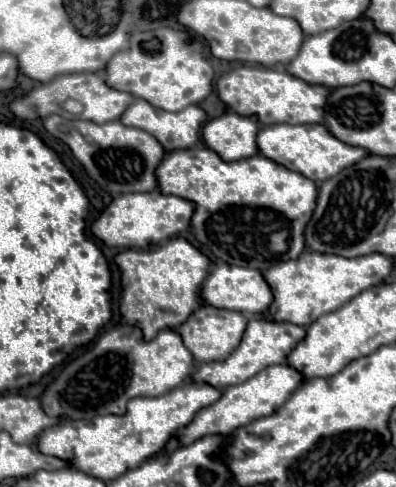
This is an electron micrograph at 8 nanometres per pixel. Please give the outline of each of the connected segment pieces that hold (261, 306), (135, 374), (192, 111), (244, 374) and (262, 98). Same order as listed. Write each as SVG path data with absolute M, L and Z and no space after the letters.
M222 263L222 265L216 265L206 277L206 281L202 283L200 299L218 309L230 309L230 311L238 311L244 315L258 315L270 307L272 291L260 271L246 269L246 267L232 267L232 265Z
M132 325L114 327L98 337L94 347L80 357L72 359L64 369L58 373L58 377L48 383L48 387L40 395L42 409L46 415L56 419L70 419L70 421L82 421L82 419L94 419L96 415L124 415L126 403L134 397L158 397L164 395L176 387L180 387L192 373L194 359L192 353L182 345L180 335L174 329L160 331L152 341L142 339L142 331Z
M136 99L120 117L120 123L148 131L166 151L194 147L200 139L200 127L206 121L198 105L190 105L178 113L168 113Z
M254 317L252 321L248 321L248 327L242 335L240 345L222 361L202 363L192 373L192 381L206 383L216 389L244 383L246 379L254 377L256 373L260 373L262 369L266 369L270 365L282 365L282 359L286 359L286 351L290 351L290 347L294 347L294 343L298 343L298 339L302 339L302 331L304 331L302 327L292 325L292 323L274 323L274 321L266 321L262 317Z
M240 65L218 79L220 101L242 117L256 117L260 125L320 123L328 93L326 87L308 85L284 69L268 69L260 65Z

